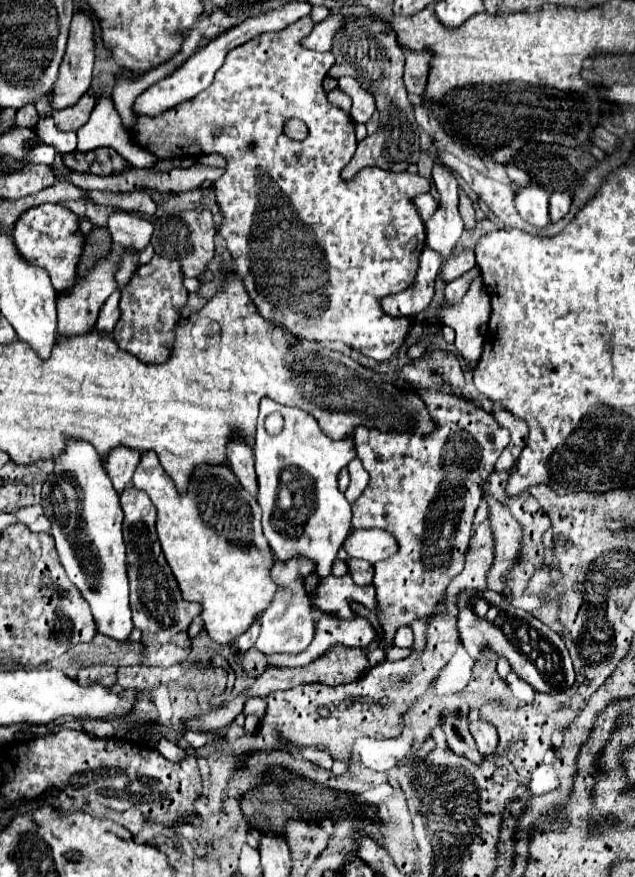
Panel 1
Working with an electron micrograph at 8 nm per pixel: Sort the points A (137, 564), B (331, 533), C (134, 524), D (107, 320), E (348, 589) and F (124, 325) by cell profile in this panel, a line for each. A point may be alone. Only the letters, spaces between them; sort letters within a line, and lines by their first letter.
A C
B
D
E
F

